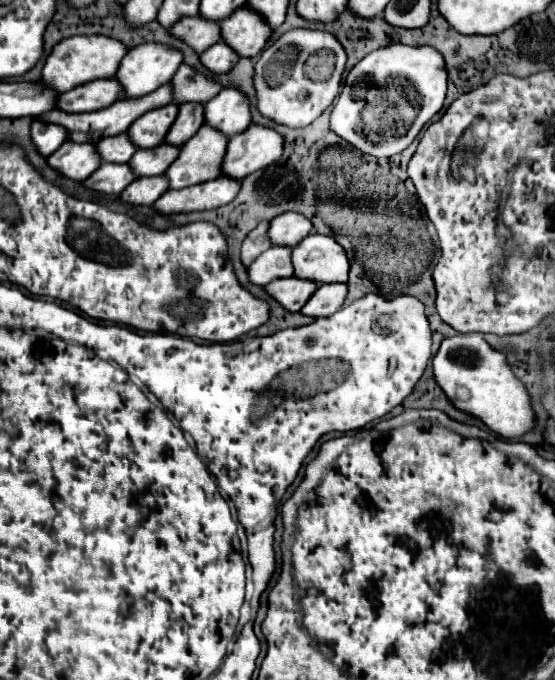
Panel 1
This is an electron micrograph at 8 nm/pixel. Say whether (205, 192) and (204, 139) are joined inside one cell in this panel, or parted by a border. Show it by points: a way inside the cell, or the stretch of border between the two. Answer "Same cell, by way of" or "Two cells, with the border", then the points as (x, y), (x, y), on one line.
Two cells, with the border (169, 189), (183, 189), (184, 187), (205, 183), (211, 181), (212, 179), (217, 179), (218, 177), (221, 177), (223, 174)

